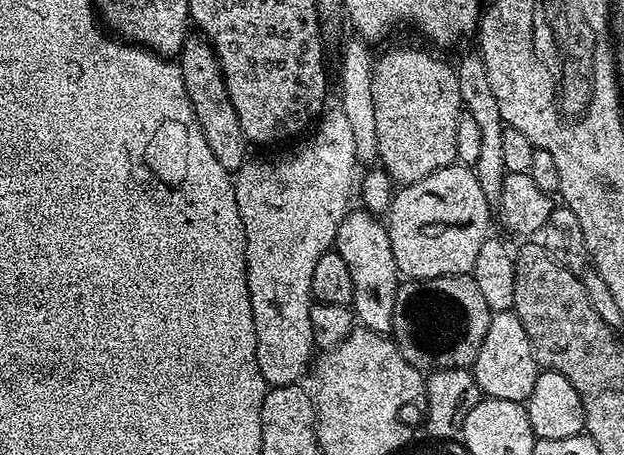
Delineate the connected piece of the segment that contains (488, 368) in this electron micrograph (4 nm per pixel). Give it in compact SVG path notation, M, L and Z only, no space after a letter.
M498 311L490 318L487 337L483 337L479 357L473 362L471 370L482 396L516 403L525 403L531 397L531 389L535 389L539 374L539 364L533 355L527 329L523 329L523 321L519 321L512 311Z

